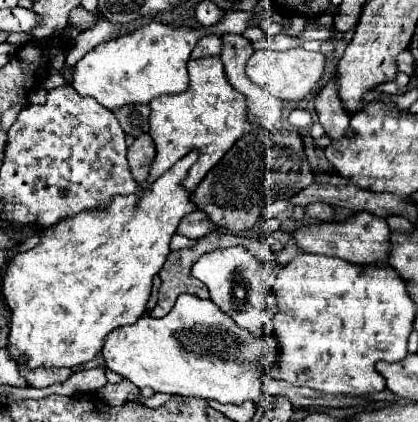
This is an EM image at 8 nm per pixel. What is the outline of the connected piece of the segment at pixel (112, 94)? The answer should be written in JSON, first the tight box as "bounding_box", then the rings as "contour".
{"bounding_box":[73,22,211,110],"contour":[[[159,22],[145,24],[131,34],[103,42],[99,46],[95,46],[91,52],[87,52],[75,64],[73,88],[81,96],[95,98],[107,110],[117,110],[117,108],[127,106],[127,104],[149,104],[153,98],[159,98],[165,94],[181,94],[189,86],[187,60],[191,56],[191,50],[195,48],[197,40],[203,38],[205,34],[211,34],[211,30],[203,28],[203,26],[201,28],[185,28],[185,26],[169,26],[169,24],[159,24]]]}

